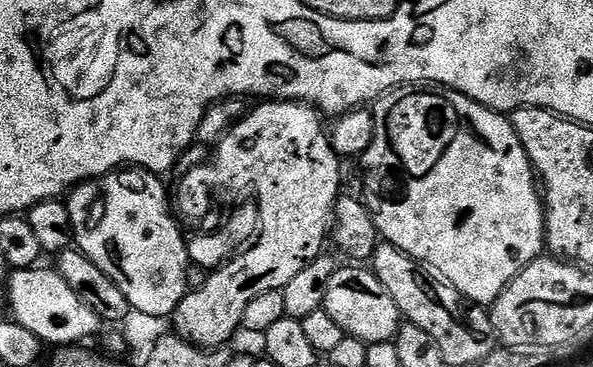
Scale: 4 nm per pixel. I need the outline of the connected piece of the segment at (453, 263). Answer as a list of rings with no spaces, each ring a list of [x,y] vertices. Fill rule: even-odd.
[[[444,88],[442,95],[444,100],[436,96],[416,96],[414,93],[404,96],[396,92],[396,98],[402,100],[394,108],[392,116],[386,120],[388,132],[382,134],[382,142],[386,146],[384,150],[392,158],[396,158],[398,162],[410,160],[410,170],[424,174],[430,166],[434,166],[442,146],[458,128],[458,138],[462,138],[462,142],[458,142],[458,172],[456,180],[452,174],[450,194],[406,194],[404,200],[372,200],[366,207],[381,241],[392,244],[408,256],[413,256],[415,260],[434,266],[434,270],[442,274],[444,280],[449,280],[462,295],[474,303],[491,306],[502,294],[504,287],[545,251],[546,208],[538,191],[537,177],[528,160],[528,151],[522,146],[516,131],[512,129],[511,119],[450,88]],[[420,144],[426,146],[422,152]]]

